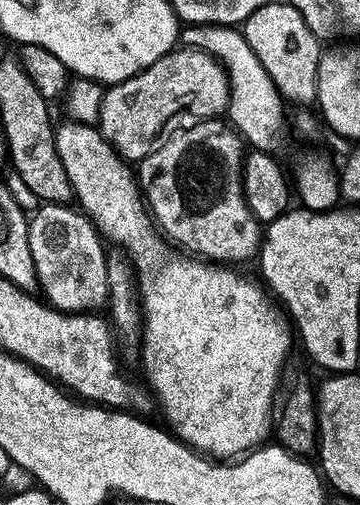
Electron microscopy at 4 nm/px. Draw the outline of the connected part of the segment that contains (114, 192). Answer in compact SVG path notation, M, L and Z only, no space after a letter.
M66 123L61 126L58 125L55 133L55 145L57 146L57 154L61 154L63 159L65 174L69 174L69 182L75 191L75 200L78 207L90 218L91 223L98 228L100 237L107 242L112 240L113 243L111 244L116 249L122 249L128 259L131 260L131 263L135 265L137 292L141 297L143 315L141 358L143 358L143 368L147 371L148 382L146 381L146 383L149 385L158 407L159 404L163 407L163 416L167 419L168 424L166 424L166 427L178 439L182 440L188 448L195 449L196 452L215 462L231 462L236 458L242 458L264 447L272 439L273 429L276 427L277 398L275 402L275 395L278 394L279 383L283 380L283 367L287 364L287 351L291 348L291 334L293 338L293 324L289 319L288 313L276 303L272 293L262 283L257 282L257 284L254 284L253 281L246 280L243 276L238 276L234 272L236 270L234 267L220 266L215 262L204 262L202 259L192 258L187 254L175 254L179 256L165 261L164 264L159 264L159 256L155 253L155 247L158 246L159 240L161 241L161 233L143 199L143 194L132 165L115 151L113 145L103 137L102 131L98 127L90 124Z

